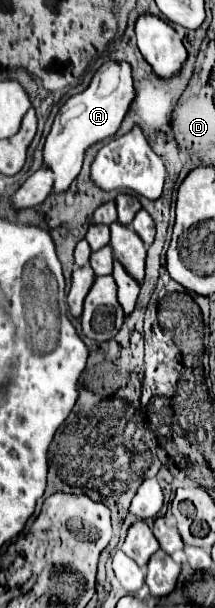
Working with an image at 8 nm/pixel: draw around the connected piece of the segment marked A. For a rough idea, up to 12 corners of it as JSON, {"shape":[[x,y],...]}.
{"shape":[[108,61],[60,107],[44,143],[54,193],[90,145],[114,137],[134,97],[130,63]]}

